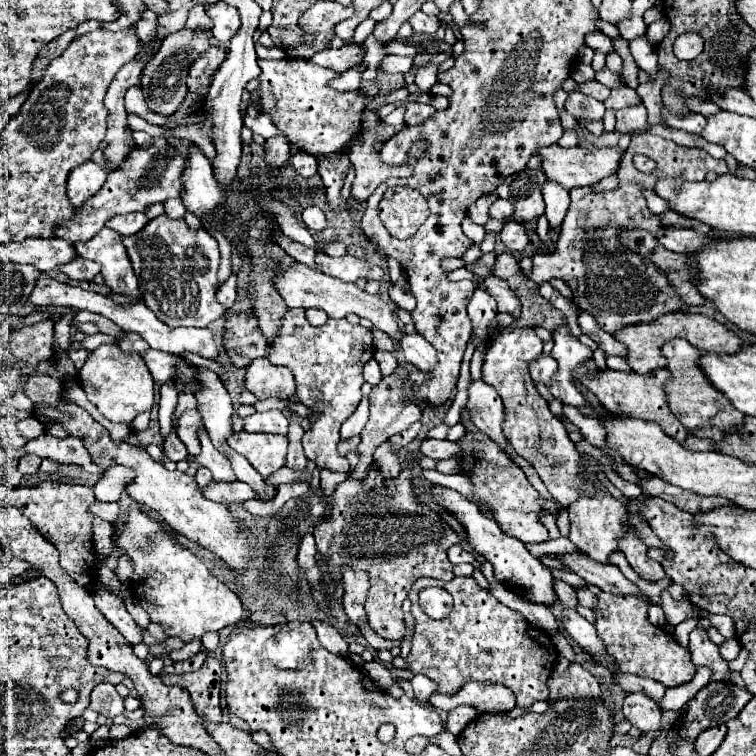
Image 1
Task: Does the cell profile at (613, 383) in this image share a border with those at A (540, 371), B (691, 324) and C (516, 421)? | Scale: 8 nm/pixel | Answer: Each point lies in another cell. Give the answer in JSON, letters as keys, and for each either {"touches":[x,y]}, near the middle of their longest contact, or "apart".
{"A":"apart","B":{"touches":[649,373]},"C":"apart"}

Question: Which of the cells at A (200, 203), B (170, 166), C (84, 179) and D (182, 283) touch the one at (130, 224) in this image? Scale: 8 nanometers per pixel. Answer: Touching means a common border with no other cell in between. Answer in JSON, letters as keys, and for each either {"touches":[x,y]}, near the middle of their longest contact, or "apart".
{"A":"apart","B":{"touches":[122,214]},"C":"apart","D":{"touches":[137,231]}}

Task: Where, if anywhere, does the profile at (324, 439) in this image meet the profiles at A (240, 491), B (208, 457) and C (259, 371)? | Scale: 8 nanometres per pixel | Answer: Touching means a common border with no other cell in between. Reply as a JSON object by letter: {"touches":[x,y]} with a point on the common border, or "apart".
{"A":"apart","B":"apart","C":{"touches":[288,369]}}

